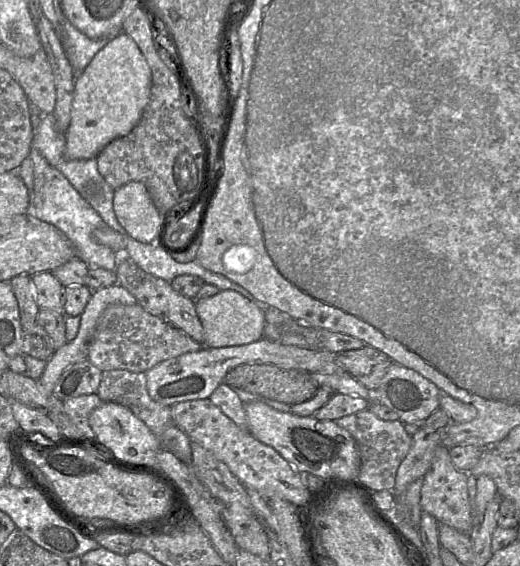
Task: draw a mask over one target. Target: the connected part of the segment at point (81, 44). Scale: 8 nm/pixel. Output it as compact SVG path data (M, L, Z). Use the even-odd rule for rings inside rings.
M65 21L60 35L64 53L76 74L82 73L95 55L110 41L109 38L92 39Z

